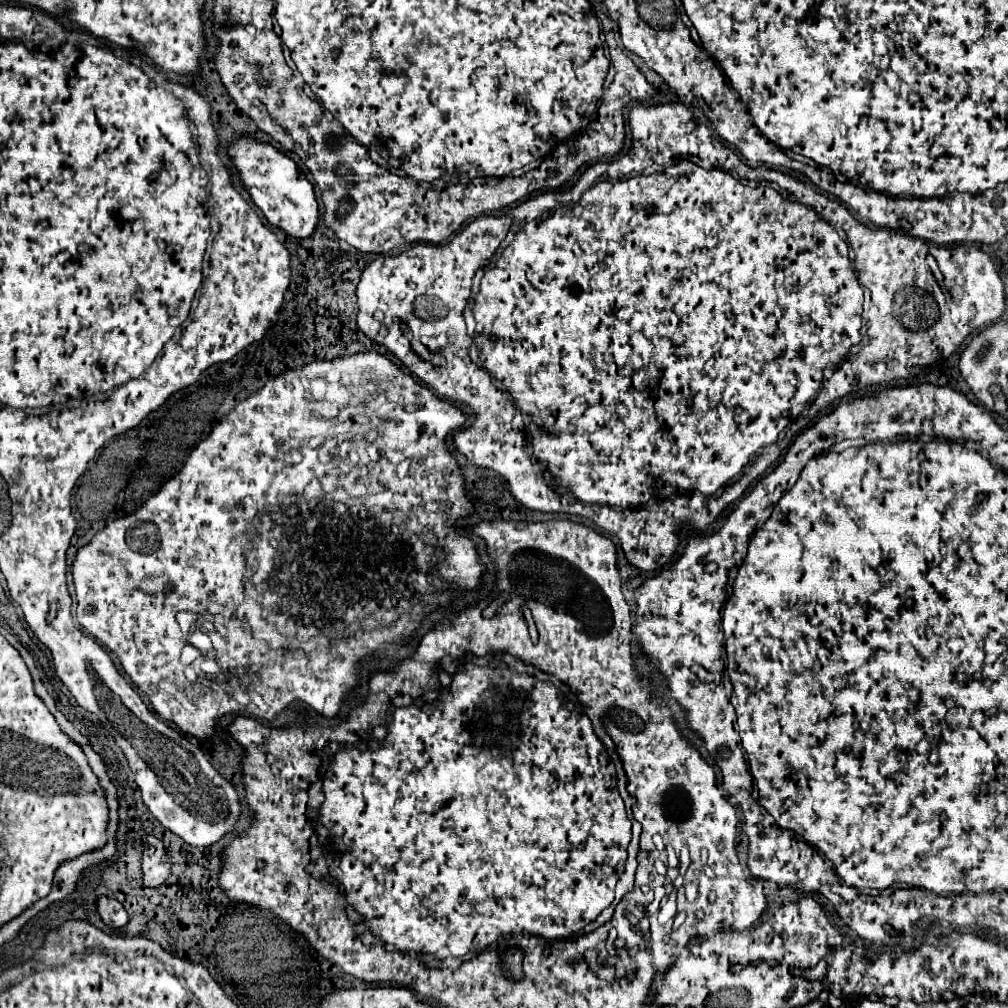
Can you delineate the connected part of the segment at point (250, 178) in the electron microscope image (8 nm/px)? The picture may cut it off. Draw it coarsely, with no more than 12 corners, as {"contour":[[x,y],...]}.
{"contour":[[244,135],[228,155],[272,225],[306,239],[314,187],[288,155]]}

